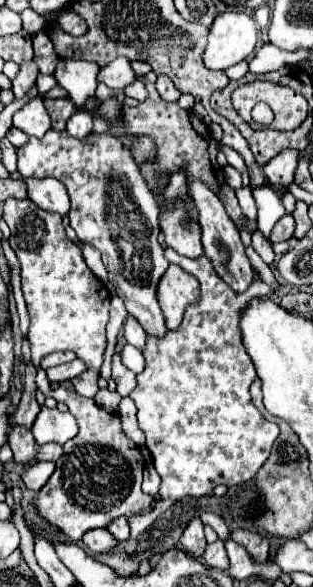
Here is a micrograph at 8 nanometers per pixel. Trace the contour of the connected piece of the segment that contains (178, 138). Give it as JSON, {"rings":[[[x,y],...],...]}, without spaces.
{"rings":[[[146,83],[146,89],[148,89],[148,99],[144,103],[140,103],[138,107],[130,109],[130,107],[124,107],[124,117],[128,121],[128,131],[130,133],[142,133],[142,135],[148,135],[154,139],[156,147],[158,147],[158,161],[156,163],[148,163],[144,169],[142,169],[142,175],[144,179],[148,181],[148,187],[154,189],[154,171],[162,171],[164,175],[170,175],[174,171],[178,171],[184,163],[188,163],[188,179],[200,179],[204,181],[208,187],[214,189],[214,193],[218,193],[224,203],[226,203],[226,211],[230,215],[230,219],[234,223],[238,221],[244,221],[246,227],[250,231],[256,231],[256,225],[254,223],[248,223],[240,211],[240,205],[238,205],[238,199],[234,195],[234,191],[226,185],[226,179],[222,175],[222,169],[218,167],[216,163],[216,141],[212,139],[210,135],[210,129],[204,121],[200,121],[192,111],[186,111],[182,109],[178,103],[168,103],[160,97],[160,93],[156,91],[154,83]]]}

